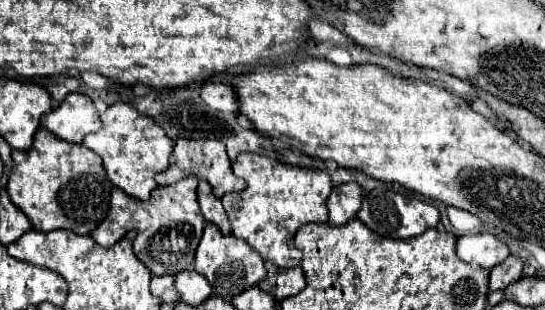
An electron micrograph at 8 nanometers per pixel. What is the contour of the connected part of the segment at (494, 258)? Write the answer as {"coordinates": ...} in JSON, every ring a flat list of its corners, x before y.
{"coordinates":[[472,234,456,240,456,254,460,260,478,264,482,268,494,268,510,256,510,250,494,234]]}

